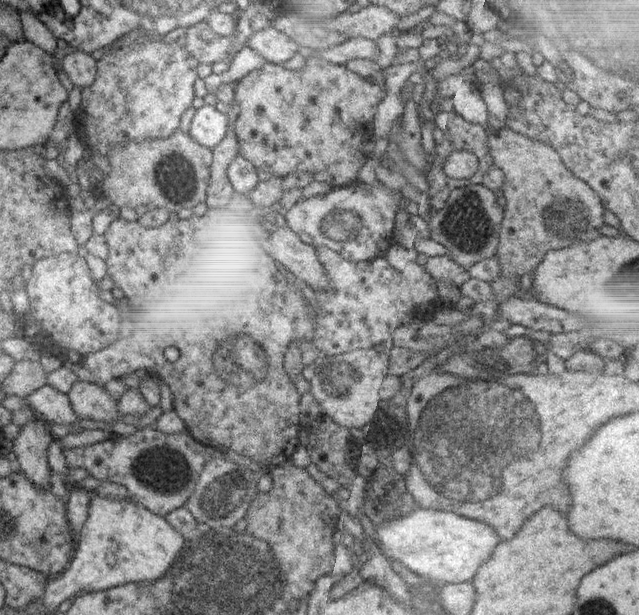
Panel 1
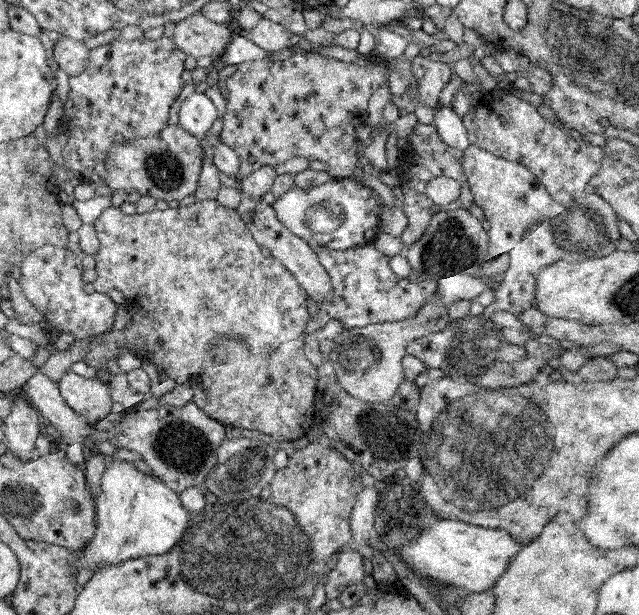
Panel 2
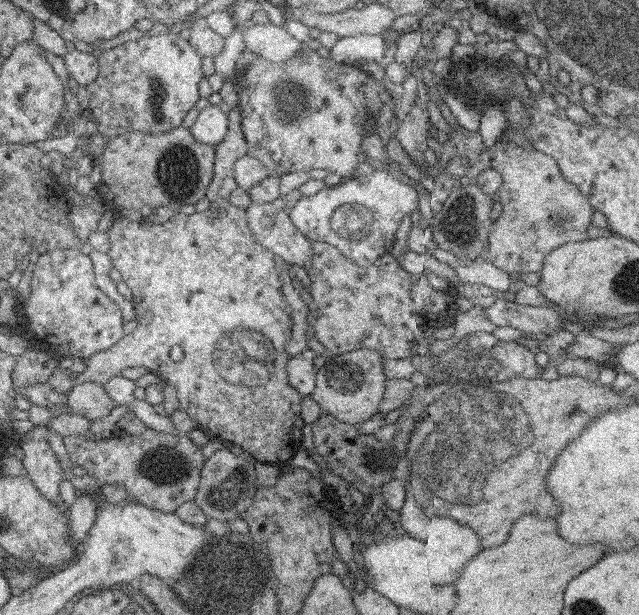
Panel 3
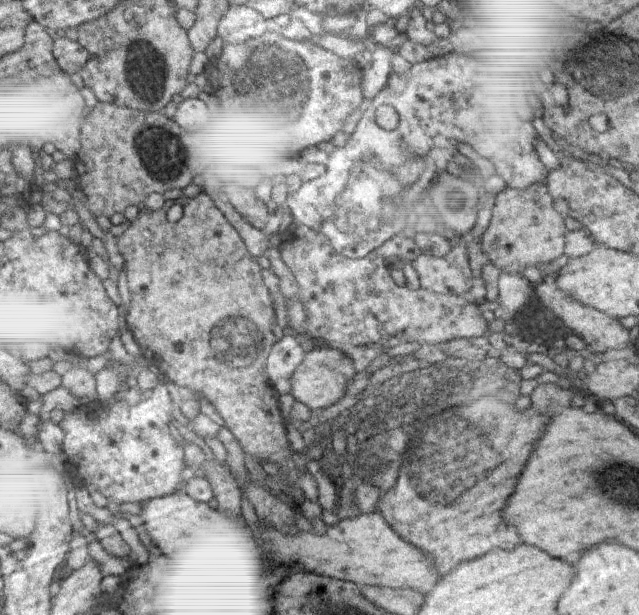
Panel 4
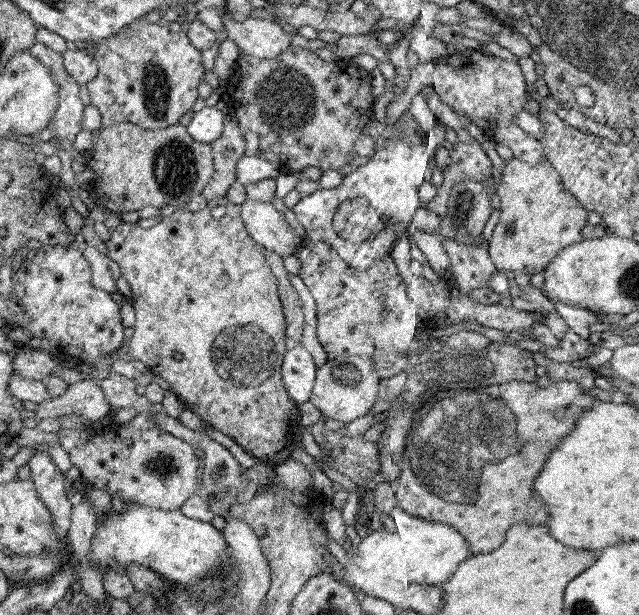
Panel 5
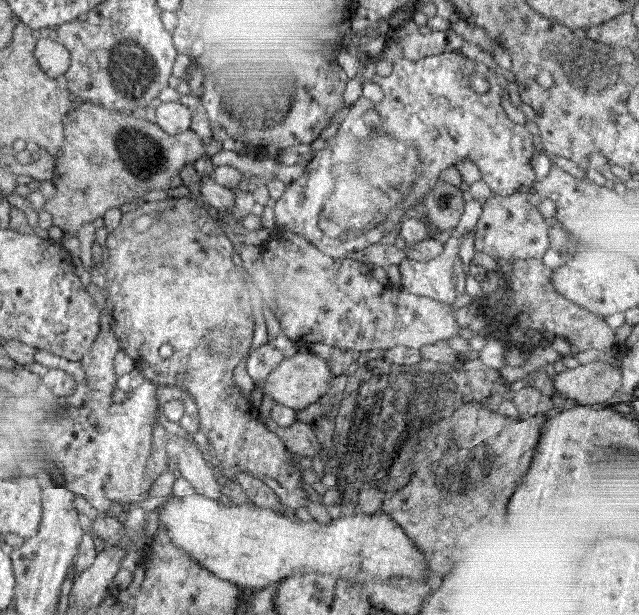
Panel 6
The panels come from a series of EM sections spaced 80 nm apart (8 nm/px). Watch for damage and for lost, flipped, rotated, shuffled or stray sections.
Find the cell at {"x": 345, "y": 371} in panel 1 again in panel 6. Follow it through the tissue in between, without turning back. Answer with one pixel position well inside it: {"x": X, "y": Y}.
{"x": 299, "y": 382}

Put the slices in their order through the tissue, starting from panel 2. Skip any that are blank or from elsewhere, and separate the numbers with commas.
2, 1, 3, 5, 4, 6

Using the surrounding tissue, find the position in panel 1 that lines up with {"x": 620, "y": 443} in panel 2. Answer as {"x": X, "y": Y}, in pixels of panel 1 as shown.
{"x": 610, "y": 434}

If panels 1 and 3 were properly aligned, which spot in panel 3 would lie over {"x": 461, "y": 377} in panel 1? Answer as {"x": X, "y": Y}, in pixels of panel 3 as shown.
{"x": 456, "y": 380}

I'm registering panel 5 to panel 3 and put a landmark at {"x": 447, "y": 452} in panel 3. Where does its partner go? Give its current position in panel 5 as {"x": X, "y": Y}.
{"x": 448, "y": 453}

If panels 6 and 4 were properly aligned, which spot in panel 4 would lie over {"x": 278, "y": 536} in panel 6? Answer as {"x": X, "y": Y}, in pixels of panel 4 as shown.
{"x": 265, "y": 538}

